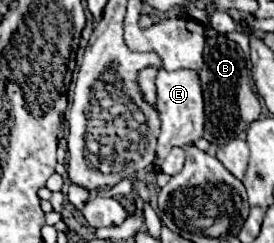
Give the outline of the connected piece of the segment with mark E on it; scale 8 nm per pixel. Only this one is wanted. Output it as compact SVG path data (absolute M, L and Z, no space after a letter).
M188 69L182 71L160 71L156 77L158 87L158 115L160 115L160 135L158 135L158 147L156 147L156 161L154 161L154 173L160 173L162 159L170 153L172 147L190 145L196 139L202 137L204 129L204 101L202 101L202 89L198 73L190 73Z

